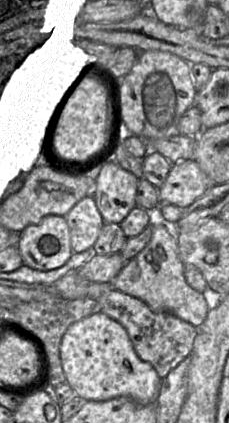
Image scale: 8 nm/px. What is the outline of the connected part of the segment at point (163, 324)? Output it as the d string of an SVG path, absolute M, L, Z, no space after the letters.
M112 288L98 300L101 312L120 323L127 331L136 354L150 363L163 379L191 354L197 328L165 311L154 311L142 300Z

